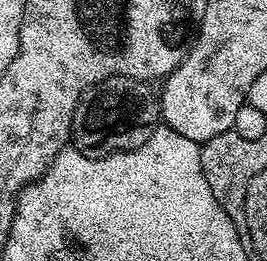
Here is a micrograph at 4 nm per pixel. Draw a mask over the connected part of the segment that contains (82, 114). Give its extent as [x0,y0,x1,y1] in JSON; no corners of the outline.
[72,76,161,156]

